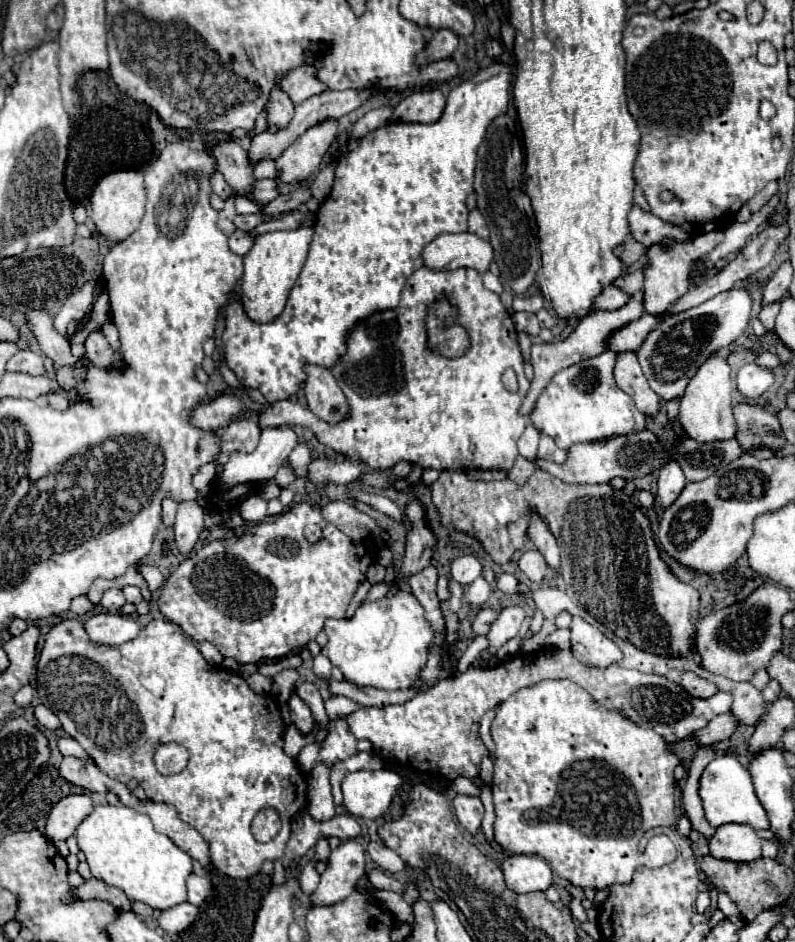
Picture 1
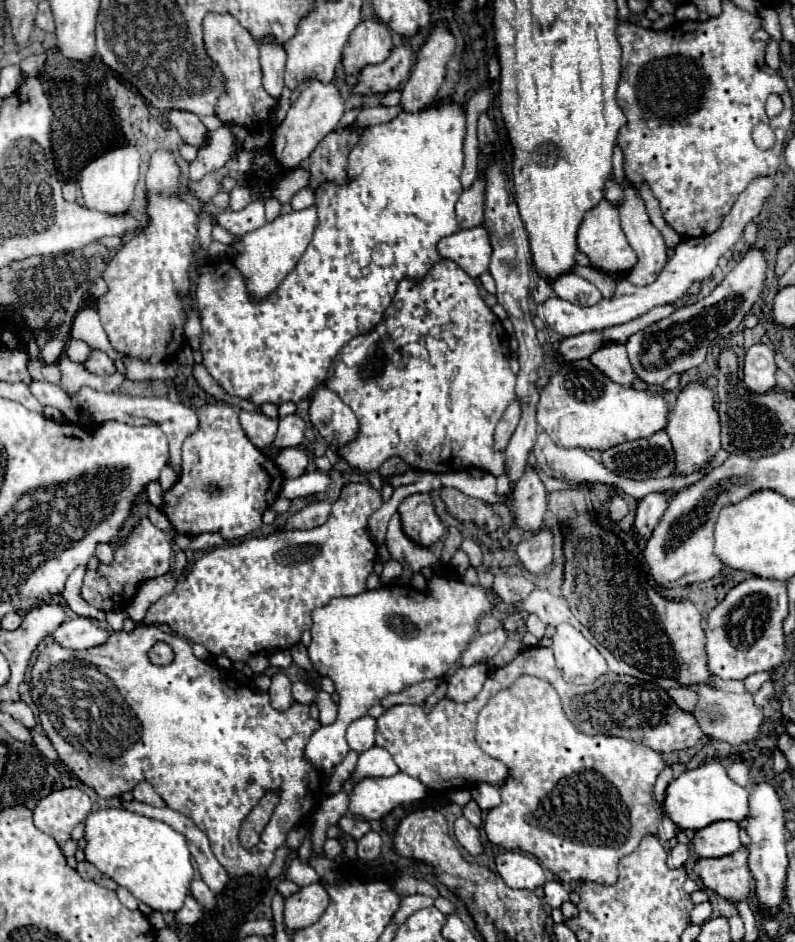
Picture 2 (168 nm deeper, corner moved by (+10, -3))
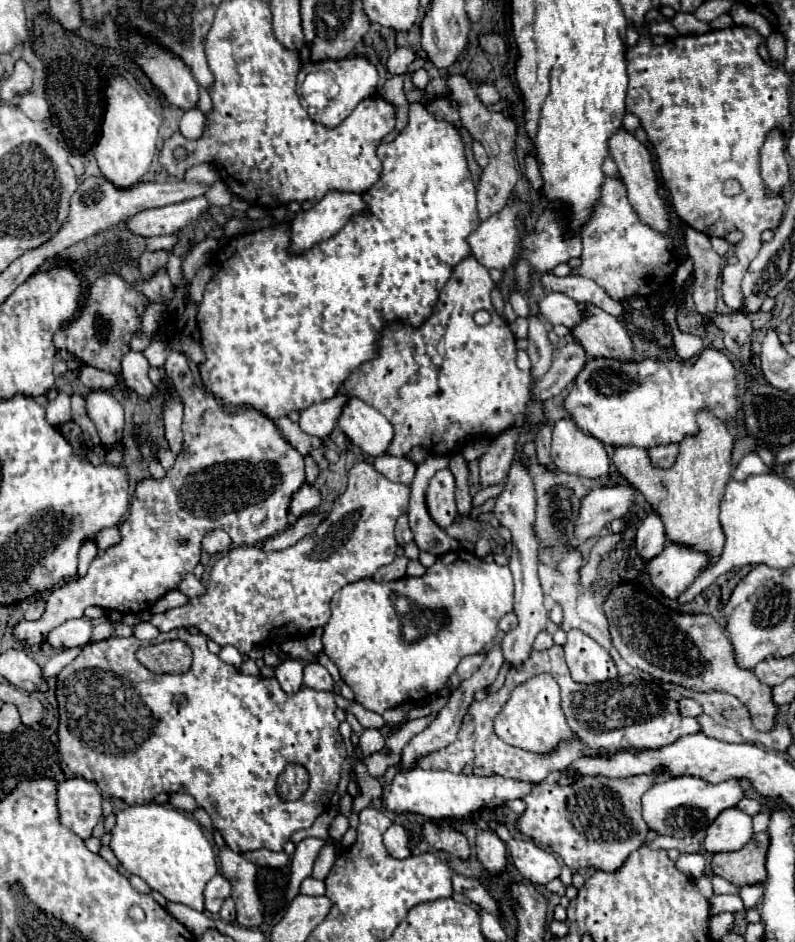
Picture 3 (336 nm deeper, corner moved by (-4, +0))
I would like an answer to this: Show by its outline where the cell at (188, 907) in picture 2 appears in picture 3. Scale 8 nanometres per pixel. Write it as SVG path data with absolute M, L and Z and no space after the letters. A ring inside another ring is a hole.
M216 874L216 876L208 882L208 886L206 886L206 890L204 890L206 910L212 912L212 914L218 914L220 908L222 908L222 904L224 904L224 900L230 898L230 892L232 892L230 880L224 878L222 874Z

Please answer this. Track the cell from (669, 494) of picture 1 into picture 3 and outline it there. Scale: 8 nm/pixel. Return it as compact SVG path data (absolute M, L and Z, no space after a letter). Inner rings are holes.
M652 512L648 518L644 518L640 522L638 532L636 532L638 556L648 562L648 560L656 558L664 550L666 542L668 542L668 538L664 534L664 524L660 522L660 516Z

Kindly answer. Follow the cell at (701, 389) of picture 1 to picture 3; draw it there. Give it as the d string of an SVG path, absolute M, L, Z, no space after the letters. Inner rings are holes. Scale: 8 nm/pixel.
M702 410L696 416L696 422L700 426L700 432L680 442L678 458L666 470L652 466L650 460L646 460L646 448L638 446L616 446L612 462L616 470L644 494L654 512L662 518L668 540L674 544L686 544L696 552L706 552L710 556L708 566L712 566L714 562L718 562L724 548L724 532L718 520L718 504L732 472L730 454L734 438L728 432L726 424L718 418L712 418L708 410Z

